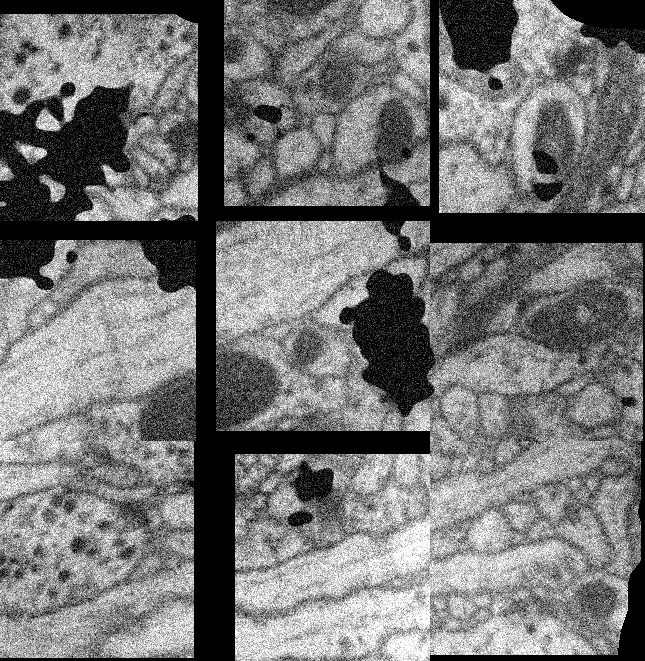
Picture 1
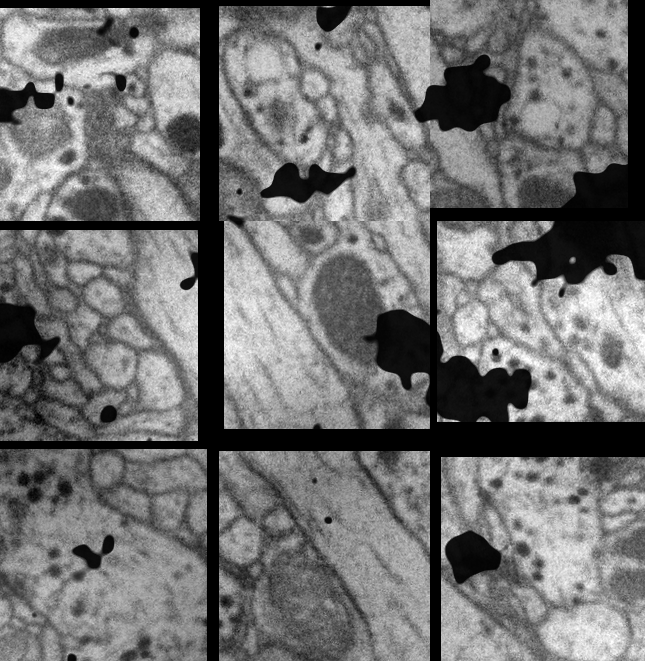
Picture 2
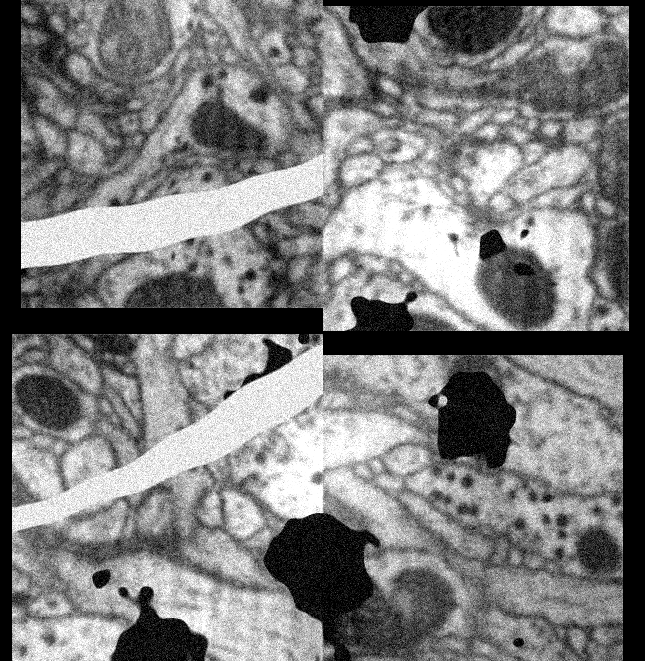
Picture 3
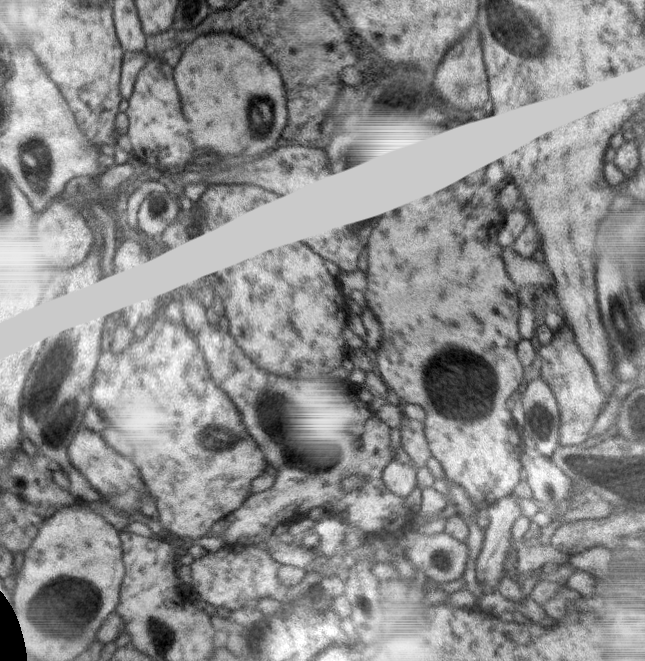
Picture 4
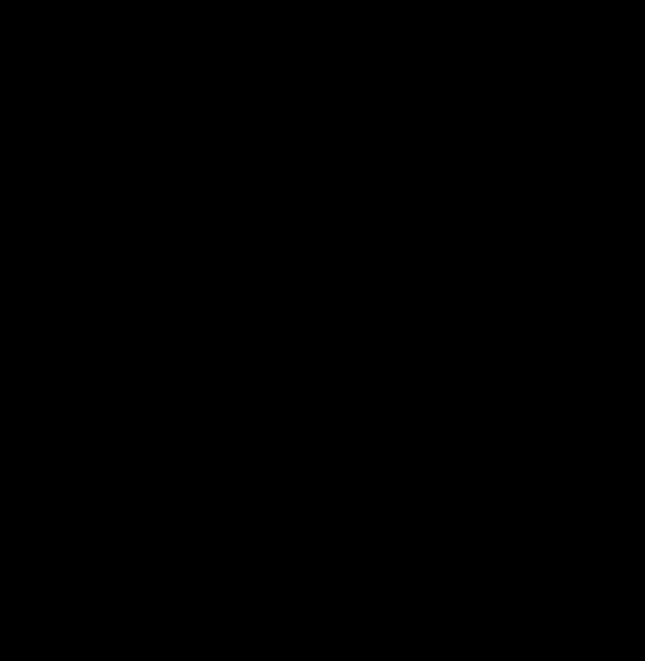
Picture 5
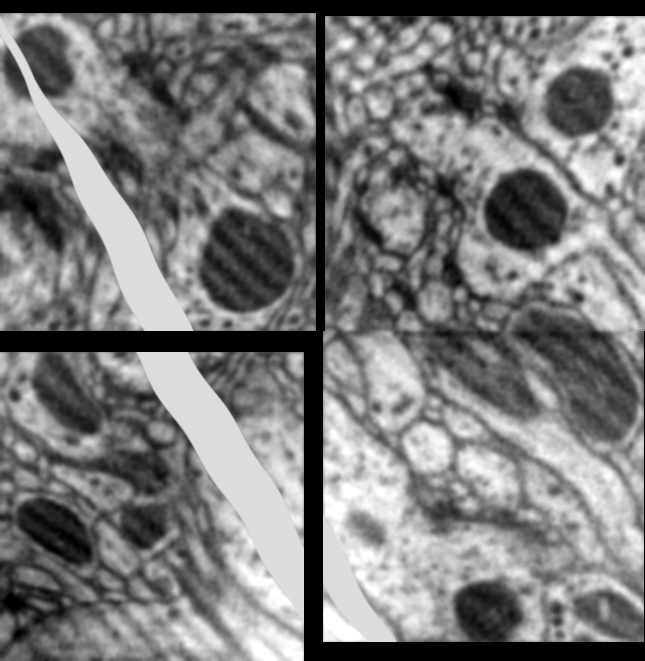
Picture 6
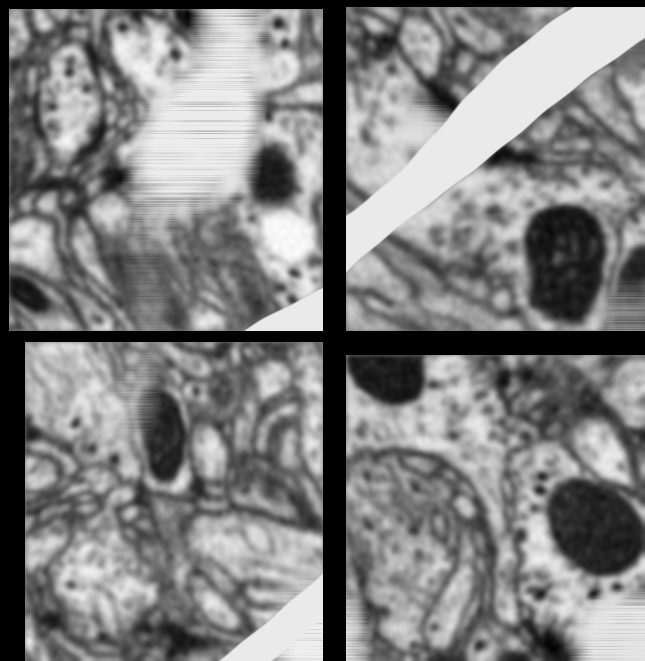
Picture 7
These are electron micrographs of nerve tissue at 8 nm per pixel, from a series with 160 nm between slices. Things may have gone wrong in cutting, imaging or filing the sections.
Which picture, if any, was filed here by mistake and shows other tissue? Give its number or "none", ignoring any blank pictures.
4

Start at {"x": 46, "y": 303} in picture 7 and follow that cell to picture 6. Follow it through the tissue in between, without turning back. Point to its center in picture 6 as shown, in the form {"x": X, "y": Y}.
{"x": 336, "y": 359}

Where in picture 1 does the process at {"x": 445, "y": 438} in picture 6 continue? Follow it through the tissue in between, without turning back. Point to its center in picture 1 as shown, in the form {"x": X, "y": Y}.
{"x": 181, "y": 511}

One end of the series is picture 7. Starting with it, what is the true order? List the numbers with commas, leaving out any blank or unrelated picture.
7, 6, 3, 2, 1

